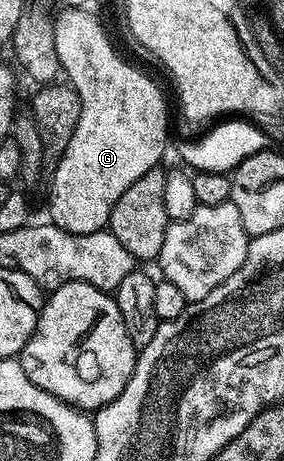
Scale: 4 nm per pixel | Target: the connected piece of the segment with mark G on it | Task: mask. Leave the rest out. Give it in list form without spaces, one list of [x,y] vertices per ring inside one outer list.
[[[72,43],[65,51],[63,48],[62,71],[63,74],[64,71],[68,74],[67,82],[76,90],[80,98],[80,116],[78,117],[78,125],[74,129],[74,137],[70,137],[70,145],[66,145],[66,153],[62,153],[58,165],[51,168],[52,192],[48,195],[48,211],[52,214],[50,219],[55,226],[75,235],[85,235],[105,230],[110,213],[114,209],[114,201],[118,201],[118,197],[122,197],[122,193],[126,193],[126,189],[130,189],[130,185],[134,185],[134,181],[138,181],[138,177],[142,177],[142,173],[153,170],[159,164],[156,162],[163,157],[164,146],[168,143],[168,103],[164,100],[159,85],[146,72],[131,67],[108,43]]]

